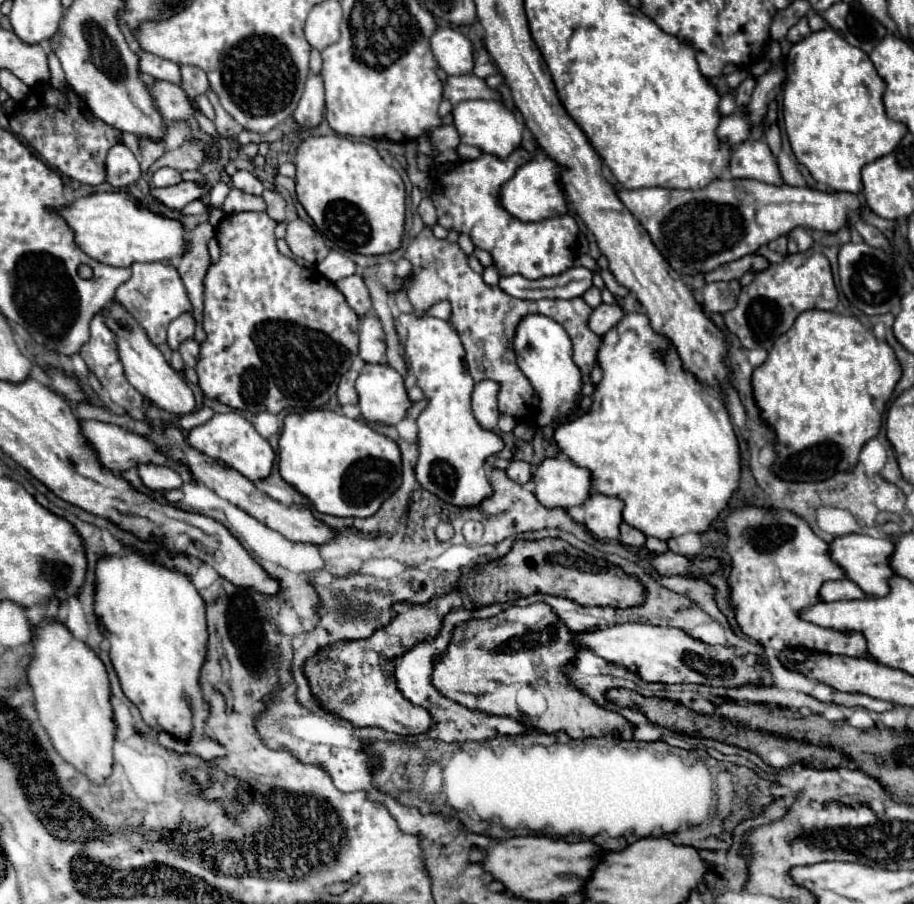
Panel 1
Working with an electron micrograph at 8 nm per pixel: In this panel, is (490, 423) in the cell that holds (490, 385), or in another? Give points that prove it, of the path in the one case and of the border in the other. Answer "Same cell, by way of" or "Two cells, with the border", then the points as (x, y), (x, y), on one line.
Same cell, by way of (485, 414)

